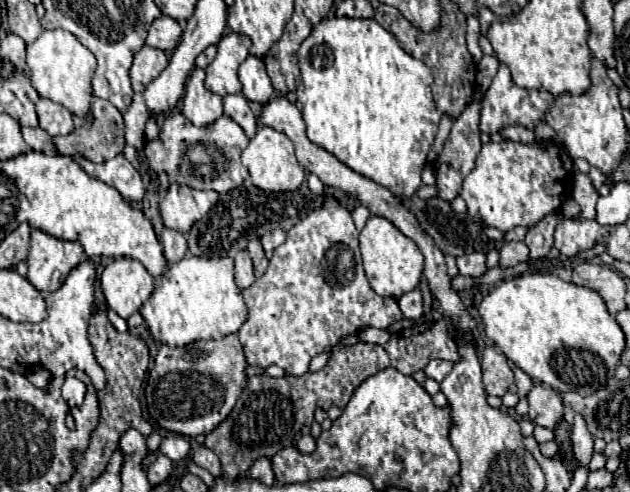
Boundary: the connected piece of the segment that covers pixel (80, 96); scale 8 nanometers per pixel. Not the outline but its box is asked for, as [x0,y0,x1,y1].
[27,29,95,117]

